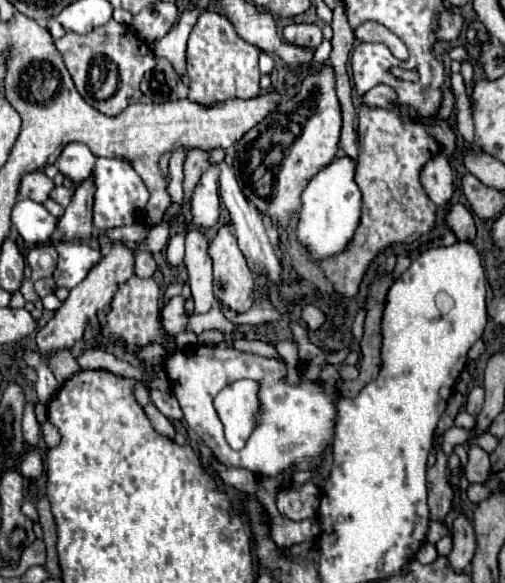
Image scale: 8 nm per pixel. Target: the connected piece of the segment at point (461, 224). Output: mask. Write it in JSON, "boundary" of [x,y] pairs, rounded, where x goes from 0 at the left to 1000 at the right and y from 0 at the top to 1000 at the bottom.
{"boundary":[[[913,348],[889,352],[885,369],[881,369],[881,383],[893,393],[893,400],[905,403],[905,410],[941,410],[937,372]]]}

